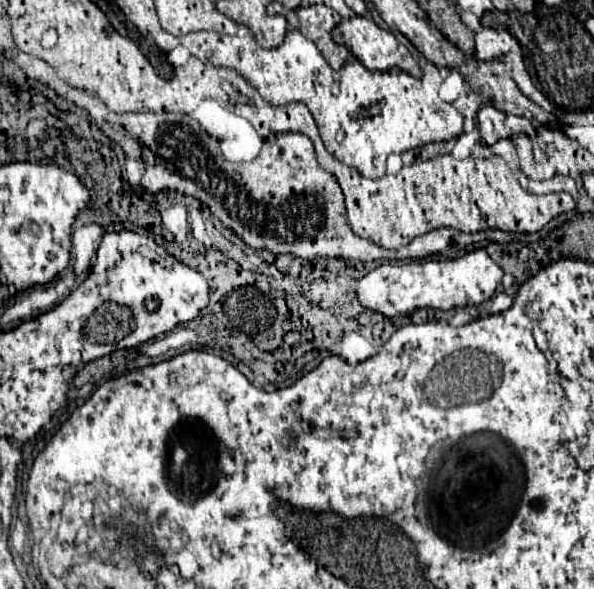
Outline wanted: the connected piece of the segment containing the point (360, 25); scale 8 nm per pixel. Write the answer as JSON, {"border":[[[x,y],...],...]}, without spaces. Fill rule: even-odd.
{"border":[[[353,16],[353,18],[347,18],[347,20],[341,20],[335,28],[333,28],[333,40],[337,44],[343,44],[349,48],[349,52],[369,70],[389,70],[397,64],[397,56],[393,56],[393,52],[397,50],[399,42],[397,38],[387,32],[387,30],[381,30],[373,18],[369,16]]]}

